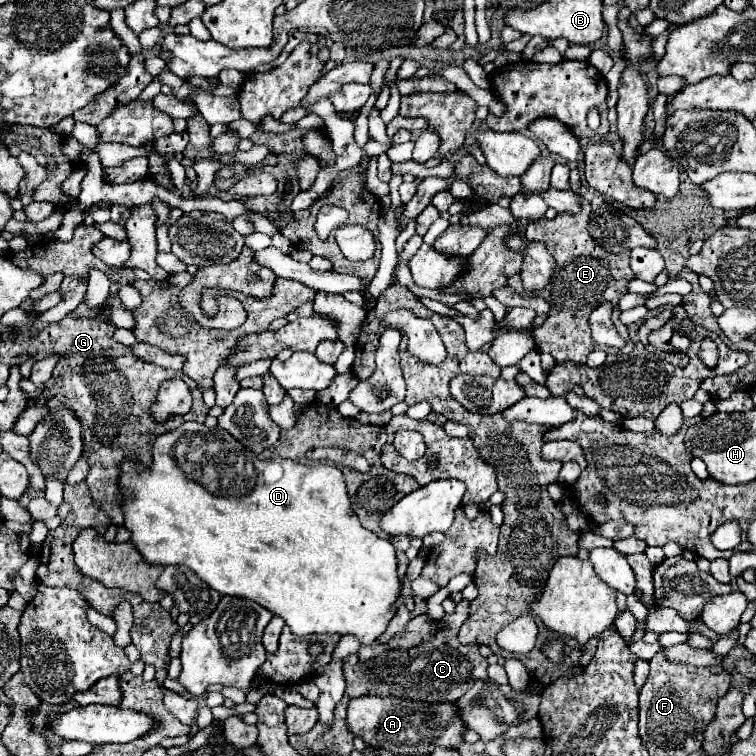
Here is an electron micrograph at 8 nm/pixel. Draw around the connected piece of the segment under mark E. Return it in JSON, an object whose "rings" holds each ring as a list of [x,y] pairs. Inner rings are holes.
{"rings":[[[583,198],[581,210],[577,214],[557,214],[553,220],[537,220],[527,226],[525,236],[529,240],[541,240],[551,256],[555,258],[557,266],[553,270],[551,282],[547,288],[535,292],[535,296],[545,298],[551,304],[549,322],[543,322],[535,328],[535,344],[539,352],[549,352],[557,362],[577,362],[585,364],[587,354],[595,350],[597,342],[591,338],[589,330],[589,314],[601,304],[611,300],[613,304],[619,302],[623,294],[627,294],[627,284],[635,278],[633,270],[629,268],[629,250],[619,254],[605,252],[595,240],[591,240],[587,232],[591,206]]]}

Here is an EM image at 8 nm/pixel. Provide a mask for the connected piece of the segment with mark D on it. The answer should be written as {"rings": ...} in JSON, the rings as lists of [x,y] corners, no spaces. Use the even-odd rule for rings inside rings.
{"rings":[[[185,422],[177,430],[167,432],[163,436],[157,436],[153,442],[153,464],[151,470],[145,470],[141,464],[137,464],[133,458],[123,462],[123,478],[121,488],[125,496],[125,528],[131,530],[131,542],[137,544],[139,552],[147,562],[171,566],[171,564],[183,564],[189,566],[203,582],[207,582],[213,590],[221,594],[231,594],[239,598],[249,598],[275,616],[283,618],[285,624],[291,628],[297,636],[307,634],[351,634],[361,644],[373,644],[389,626],[397,612],[397,600],[401,594],[401,578],[397,576],[397,558],[395,548],[391,540],[383,540],[371,530],[363,528],[357,520],[355,512],[351,510],[351,502],[347,496],[347,486],[343,472],[337,466],[319,464],[319,466],[305,466],[287,458],[275,458],[273,460],[259,460],[251,450],[247,450],[243,444],[239,444],[229,432],[223,432],[221,428],[207,428],[199,422]]]}

